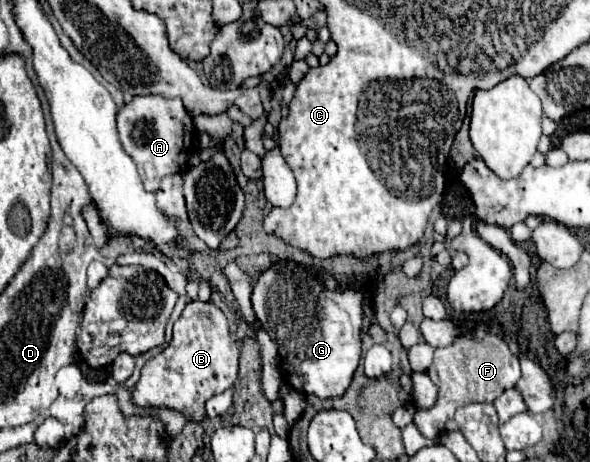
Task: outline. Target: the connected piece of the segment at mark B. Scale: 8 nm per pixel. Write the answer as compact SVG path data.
M193 301L189 303L181 317L173 325L173 339L165 351L155 355L145 363L141 369L141 377L133 389L131 401L133 405L139 407L159 407L159 409L173 409L179 411L187 417L187 421L201 423L207 419L205 413L205 403L213 397L229 389L237 381L237 371L239 371L239 347L237 341L229 333L229 323L227 317L221 313L221 309L213 303L203 303L203 301Z

